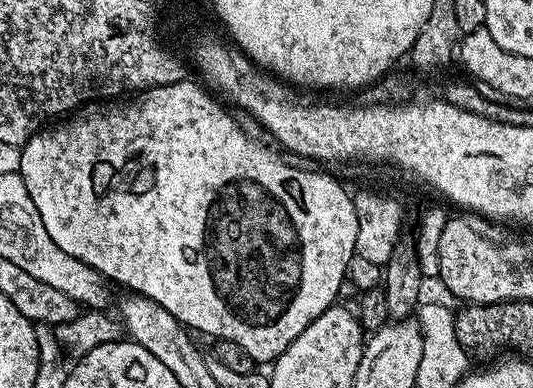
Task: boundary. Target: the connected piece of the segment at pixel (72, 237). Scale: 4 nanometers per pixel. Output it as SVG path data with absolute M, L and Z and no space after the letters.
M186 80L166 86L152 86L124 100L84 103L64 120L54 121L38 130L21 147L19 173L23 184L27 184L27 192L31 192L31 201L35 208L39 208L43 228L47 228L51 240L55 240L55 244L59 244L67 256L83 260L83 264L95 268L110 283L118 287L126 286L126 291L157 301L190 331L198 330L201 334L210 334L213 340L239 344L239 348L244 348L254 363L272 364L288 348L291 340L295 340L295 336L307 328L307 324L311 324L327 307L338 301L341 285L347 280L348 274L345 273L349 270L349 261L355 258L357 217L353 198L348 189L337 190L329 178L317 178L317 174L308 174L303 168L289 170L289 166L281 166L281 162L277 162L277 157L271 153L271 145L256 142L216 100L200 81Z

